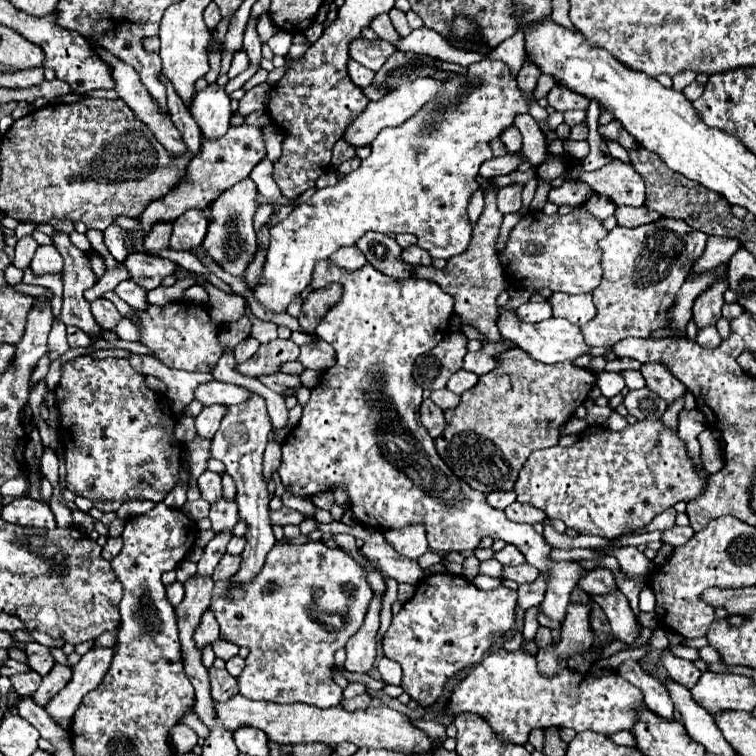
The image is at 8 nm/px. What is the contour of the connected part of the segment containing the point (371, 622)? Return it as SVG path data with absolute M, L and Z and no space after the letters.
M374 595L362 627L346 643L344 669L348 673L370 671L370 667L376 659L376 633L378 633L378 627L380 627L380 609L382 609L382 597Z

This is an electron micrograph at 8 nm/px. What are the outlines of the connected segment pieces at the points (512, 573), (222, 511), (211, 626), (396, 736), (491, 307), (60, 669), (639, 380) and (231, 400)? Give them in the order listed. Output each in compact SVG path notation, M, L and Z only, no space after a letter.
M522 563L516 567L504 567L504 579L512 579L516 583L534 583L538 579L538 569L534 569L530 563Z
M222 497L216 503L212 503L210 519L212 519L212 529L216 533L224 531L224 529L232 529L238 523L238 505L234 505L234 501L226 501Z
M206 611L202 615L202 619L200 619L200 625L194 631L194 643L196 643L196 647L202 651L206 645L210 645L210 643L214 643L218 639L218 633L220 633L218 631L218 623L216 623L212 611Z
M234 695L226 703L216 703L218 719L220 723L236 731L242 725L250 725L256 729L262 729L266 737L280 745L298 745L298 743L326 743L330 747L336 747L342 741L350 741L356 747L370 747L370 749L392 749L400 751L404 755L414 753L426 753L434 749L438 743L430 741L424 731L414 727L406 715L400 711L394 711L384 705L370 705L366 709L346 711L342 705L334 705L330 709L314 709L312 705L274 705L268 701L252 701L242 695Z
M488 191L484 197L484 213L480 215L478 223L474 225L472 231L472 243L466 253L456 255L448 261L448 267L444 271L436 267L416 267L416 277L418 279L430 279L436 285L442 287L442 291L450 293L454 297L454 313L462 319L462 323L474 325L478 331L482 331L490 343L498 343L502 337L496 327L496 315L498 315L498 305L496 297L508 287L508 277L498 261L496 255L496 239L498 239L498 229L502 225L502 213L496 207L496 191Z
M56 663L54 669L42 679L42 683L40 683L40 687L36 689L36 693L32 695L34 701L36 701L40 707L46 707L46 703L70 681L70 677L72 677L72 669Z
M622 371L622 375L624 375L624 381L626 381L628 389L644 387L644 377L642 377L640 371Z
M208 381L198 385L196 389L196 399L202 401L202 405L214 405L214 403L222 403L222 405L238 405L242 401L246 401L246 397L252 391L240 387L240 385L232 385L232 383L222 383L222 381Z

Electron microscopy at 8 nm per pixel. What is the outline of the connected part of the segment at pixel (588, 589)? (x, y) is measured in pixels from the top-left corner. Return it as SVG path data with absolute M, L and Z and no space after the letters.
M594 569L578 581L578 587L588 595L602 595L616 589L614 575L608 569Z

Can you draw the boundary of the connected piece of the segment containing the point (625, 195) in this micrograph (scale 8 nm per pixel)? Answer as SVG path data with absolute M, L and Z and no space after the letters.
M612 159L612 163L608 163L600 171L582 173L580 181L588 183L596 193L606 195L618 207L622 205L642 207L644 205L646 185L630 163L624 165L622 161Z

